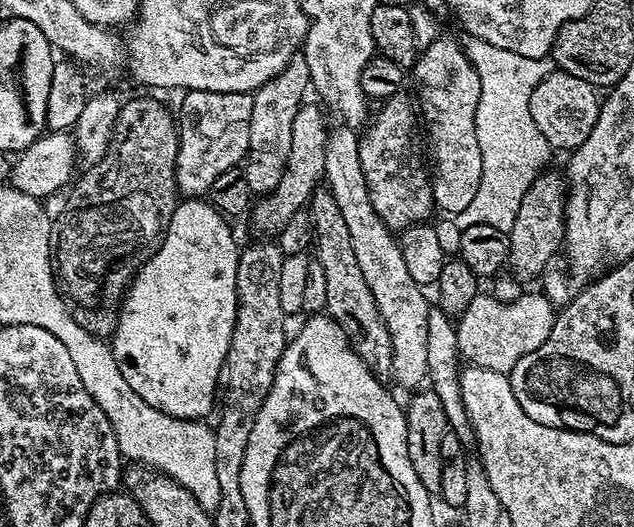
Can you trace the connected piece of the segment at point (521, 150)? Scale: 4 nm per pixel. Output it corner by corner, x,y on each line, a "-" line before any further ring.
466,36
463,41
467,59
479,75
480,94
475,111
475,134
482,152
483,173
475,199
467,209
456,214
458,226
490,224
491,227
509,230
515,223
519,205
527,195
527,187
546,168
551,147
547,139
535,127
531,119
531,91
555,66
549,57
527,59
527,55
515,55
515,51
503,51
495,43
487,43
478,37

